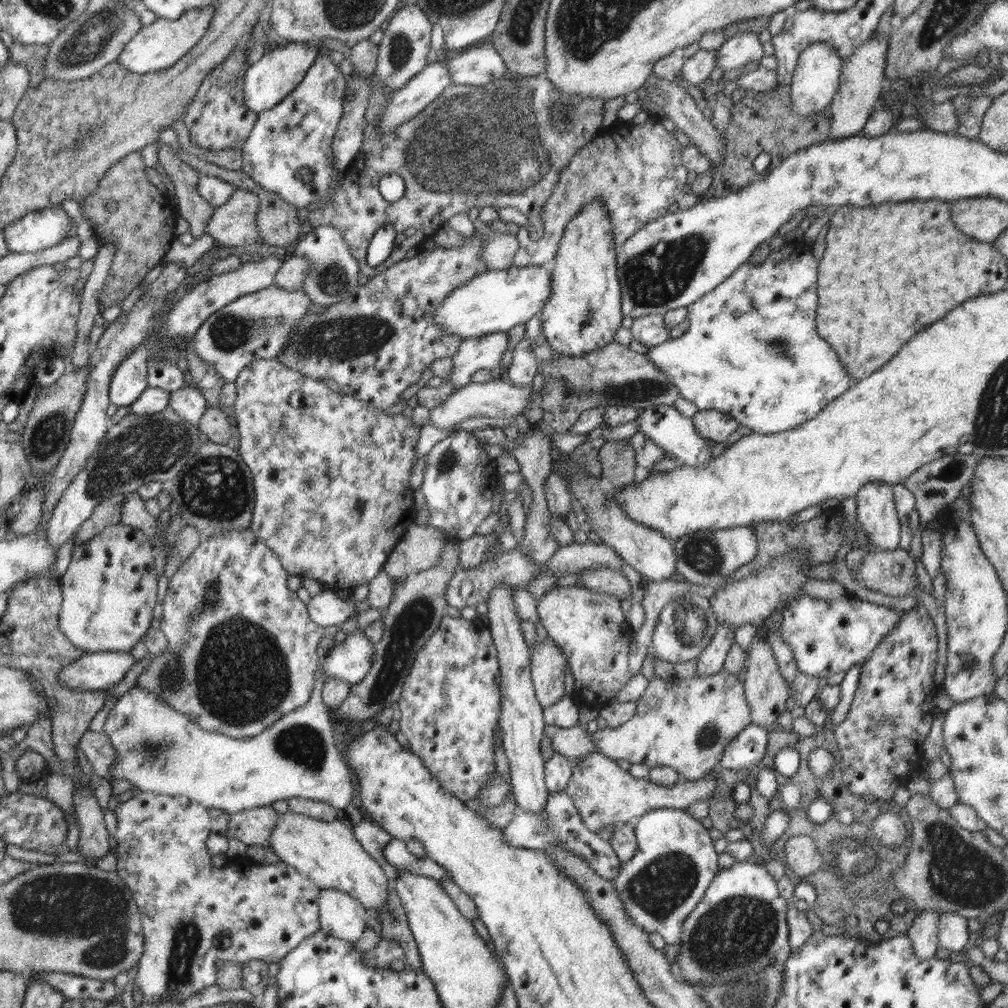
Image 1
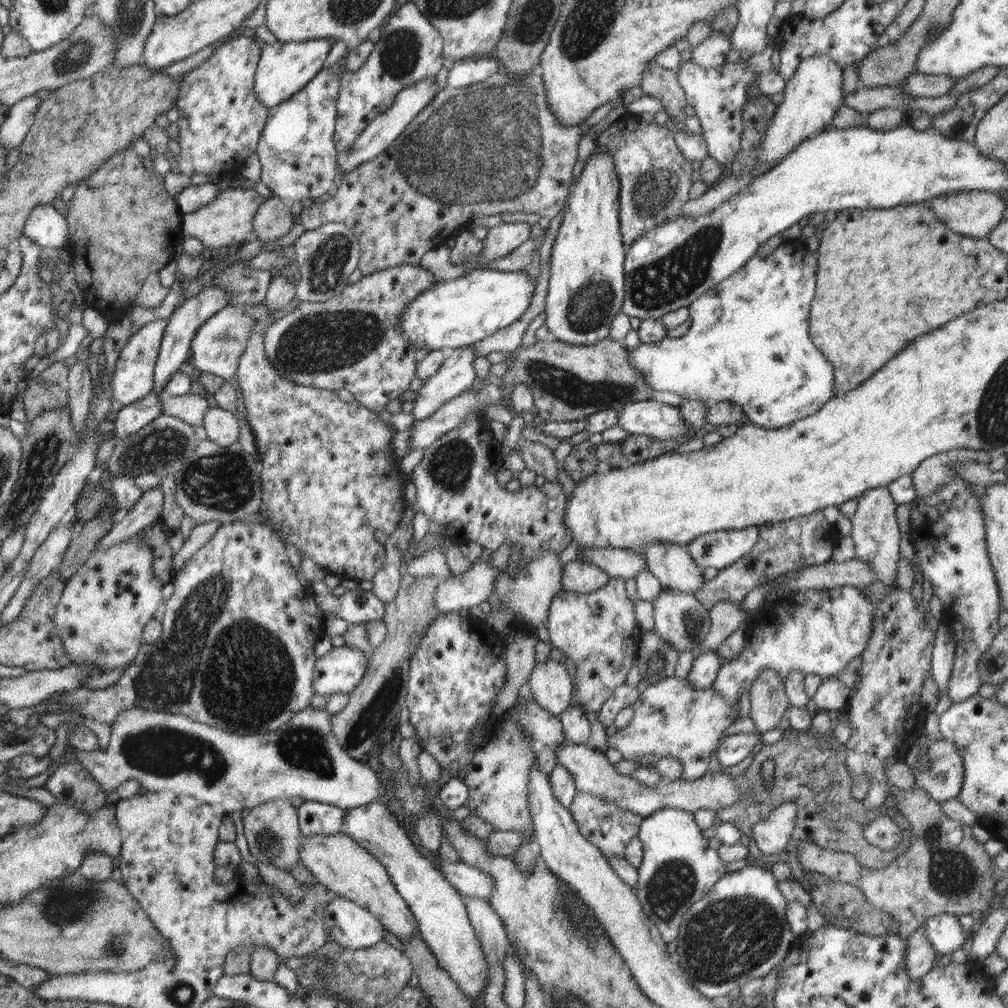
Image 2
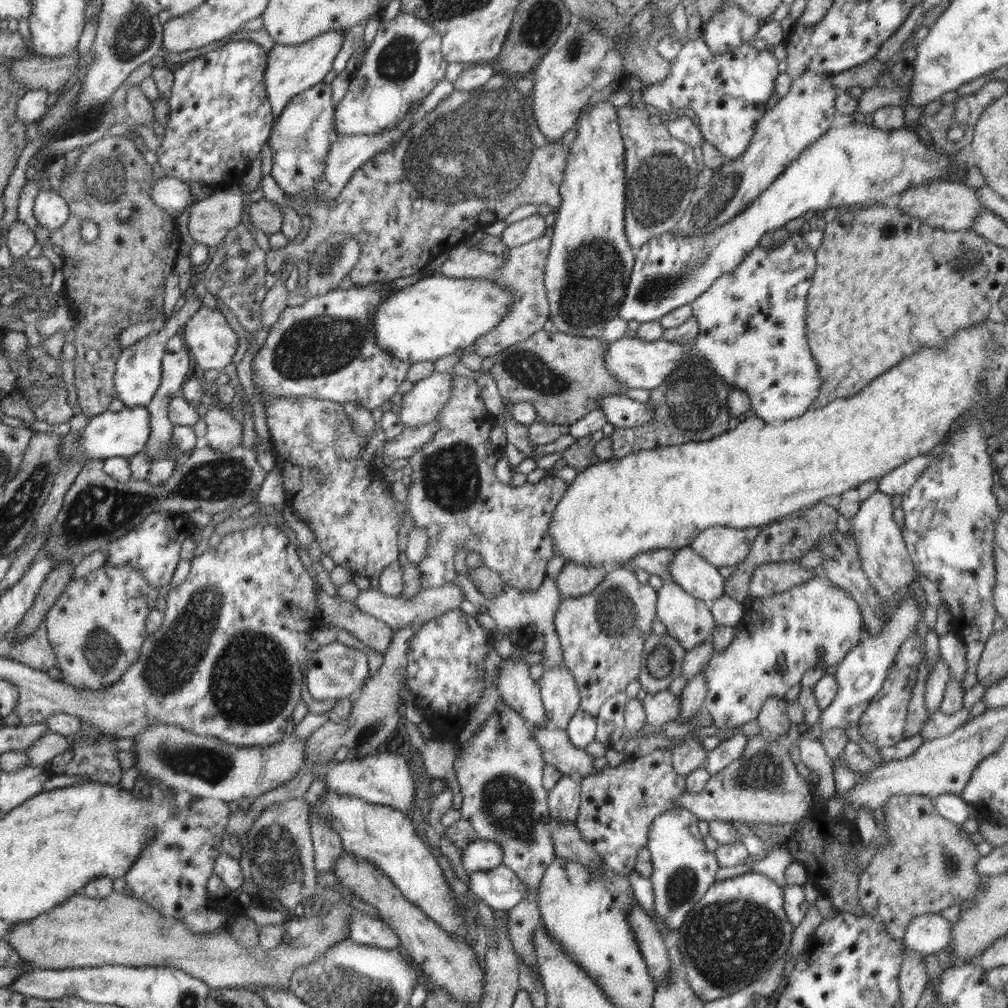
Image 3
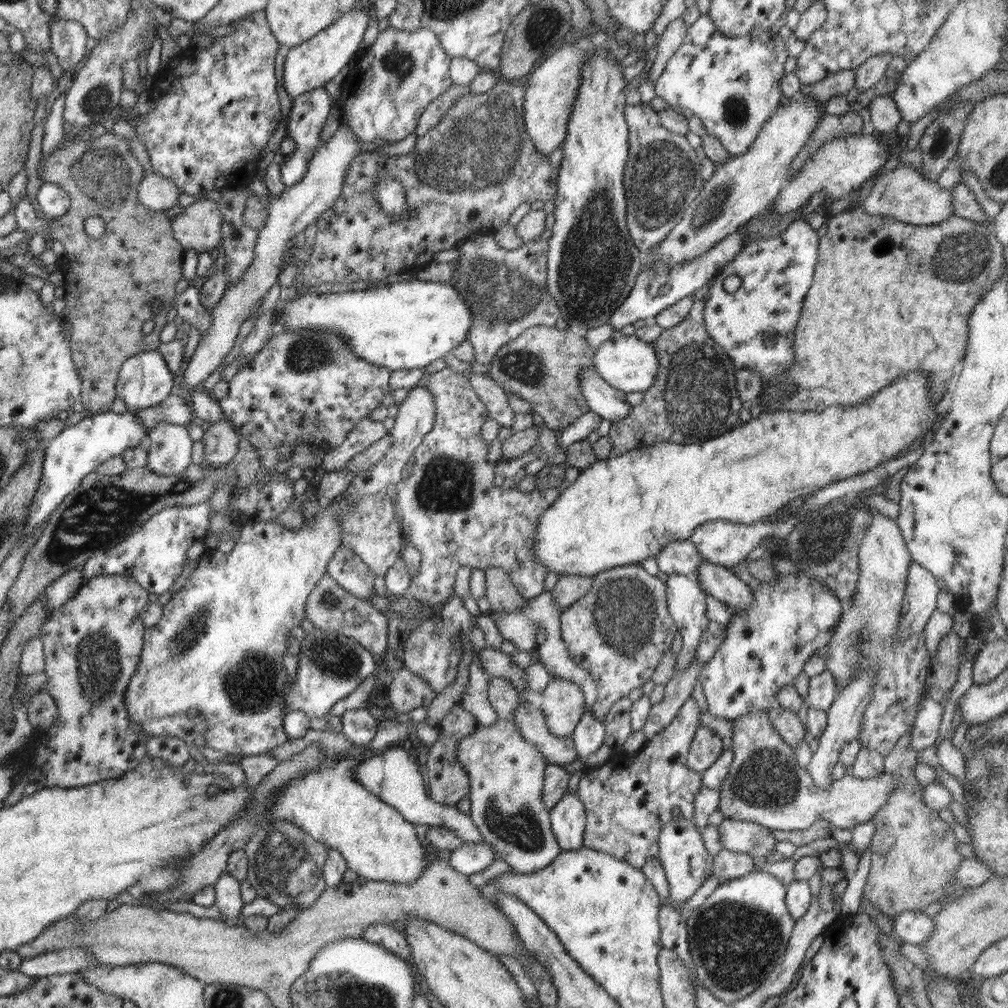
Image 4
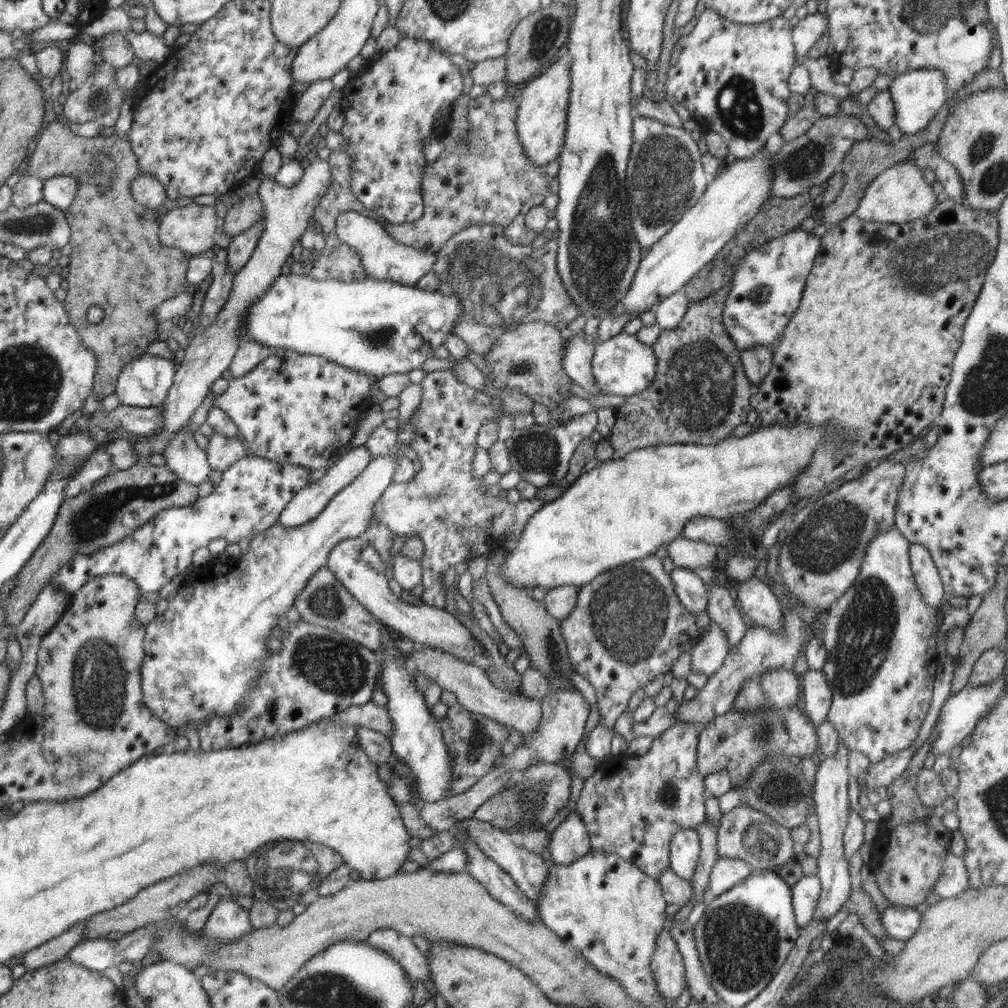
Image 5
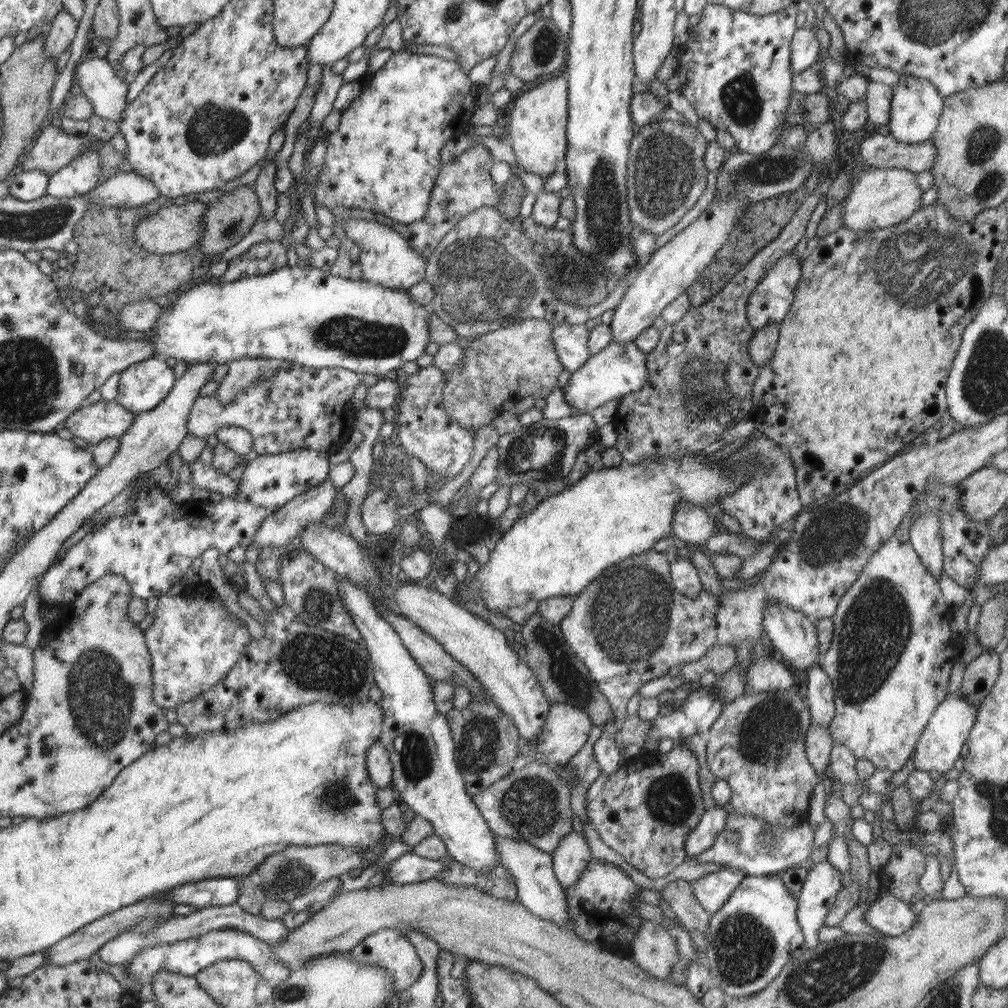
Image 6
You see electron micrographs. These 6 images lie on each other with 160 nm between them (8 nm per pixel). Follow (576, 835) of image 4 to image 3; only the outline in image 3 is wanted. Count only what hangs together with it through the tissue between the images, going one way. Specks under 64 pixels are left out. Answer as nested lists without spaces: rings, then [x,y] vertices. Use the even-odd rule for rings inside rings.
[[[569,775],[560,777],[560,780],[549,790],[547,803],[554,822],[566,821],[575,824],[581,803],[579,779]]]

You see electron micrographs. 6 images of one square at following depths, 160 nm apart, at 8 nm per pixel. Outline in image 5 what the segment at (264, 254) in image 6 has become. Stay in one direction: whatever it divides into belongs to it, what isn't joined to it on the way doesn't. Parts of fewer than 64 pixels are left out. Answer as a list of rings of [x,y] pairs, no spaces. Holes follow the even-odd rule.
[[[216,244],[210,249],[202,253],[202,256],[208,257],[212,263],[212,274],[210,280],[212,284],[208,286],[204,301],[202,302],[201,326],[208,328],[209,324],[215,320],[229,299],[232,292],[232,284],[238,271],[234,273],[227,266],[227,249],[218,247]]]

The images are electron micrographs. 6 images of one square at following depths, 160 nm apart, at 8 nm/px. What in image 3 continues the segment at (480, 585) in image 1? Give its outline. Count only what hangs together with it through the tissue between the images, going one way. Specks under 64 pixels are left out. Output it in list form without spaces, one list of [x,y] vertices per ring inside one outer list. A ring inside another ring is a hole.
[[[452,582],[436,588],[422,588],[416,596],[410,598],[404,598],[401,595],[390,596],[384,594],[380,589],[370,588],[358,591],[355,594],[353,603],[362,613],[382,620],[392,630],[400,630],[412,626],[412,628],[415,628],[415,631],[418,631],[422,623],[440,617],[440,615],[446,614],[449,610],[460,608],[462,600],[463,592],[461,588],[456,582]]]

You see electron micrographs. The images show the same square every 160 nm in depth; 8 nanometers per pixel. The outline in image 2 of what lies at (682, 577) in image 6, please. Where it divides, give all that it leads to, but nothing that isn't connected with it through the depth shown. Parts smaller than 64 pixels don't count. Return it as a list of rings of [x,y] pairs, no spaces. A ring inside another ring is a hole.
[[[678,590],[661,591],[653,602],[653,618],[654,632],[678,653],[698,652],[711,630],[709,610],[706,610],[692,593],[683,593]]]

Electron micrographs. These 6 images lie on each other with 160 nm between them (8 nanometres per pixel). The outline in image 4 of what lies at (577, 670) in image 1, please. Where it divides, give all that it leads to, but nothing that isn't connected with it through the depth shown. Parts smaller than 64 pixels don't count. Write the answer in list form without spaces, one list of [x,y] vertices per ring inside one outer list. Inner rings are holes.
[[[640,564],[615,566],[605,572],[595,574],[590,590],[567,609],[561,610],[561,636],[573,662],[588,670],[596,683],[598,698],[591,713],[599,720],[605,719],[609,708],[622,698],[629,698],[630,692],[652,678],[654,669],[662,656],[672,648],[678,628],[668,613],[666,583],[650,575]]]

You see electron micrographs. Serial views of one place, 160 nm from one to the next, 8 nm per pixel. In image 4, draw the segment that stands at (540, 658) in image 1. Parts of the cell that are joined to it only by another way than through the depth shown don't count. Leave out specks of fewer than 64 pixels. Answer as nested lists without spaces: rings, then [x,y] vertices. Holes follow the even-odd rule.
[[[554,677],[538,704],[545,716],[548,730],[557,737],[572,735],[585,713],[585,698],[574,682]]]

